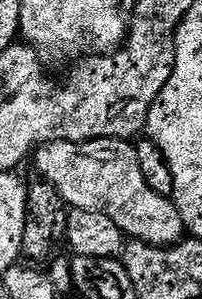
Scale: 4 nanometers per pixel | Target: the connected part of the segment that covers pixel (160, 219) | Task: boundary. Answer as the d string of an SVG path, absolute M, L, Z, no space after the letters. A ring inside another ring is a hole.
M101 138L95 142L51 140L34 150L32 162L67 207L104 213L123 235L146 246L173 246L184 238L182 217L173 201L152 192L152 188L138 190L138 186L130 186L126 190L126 174L138 160L137 149L130 145L120 138Z

